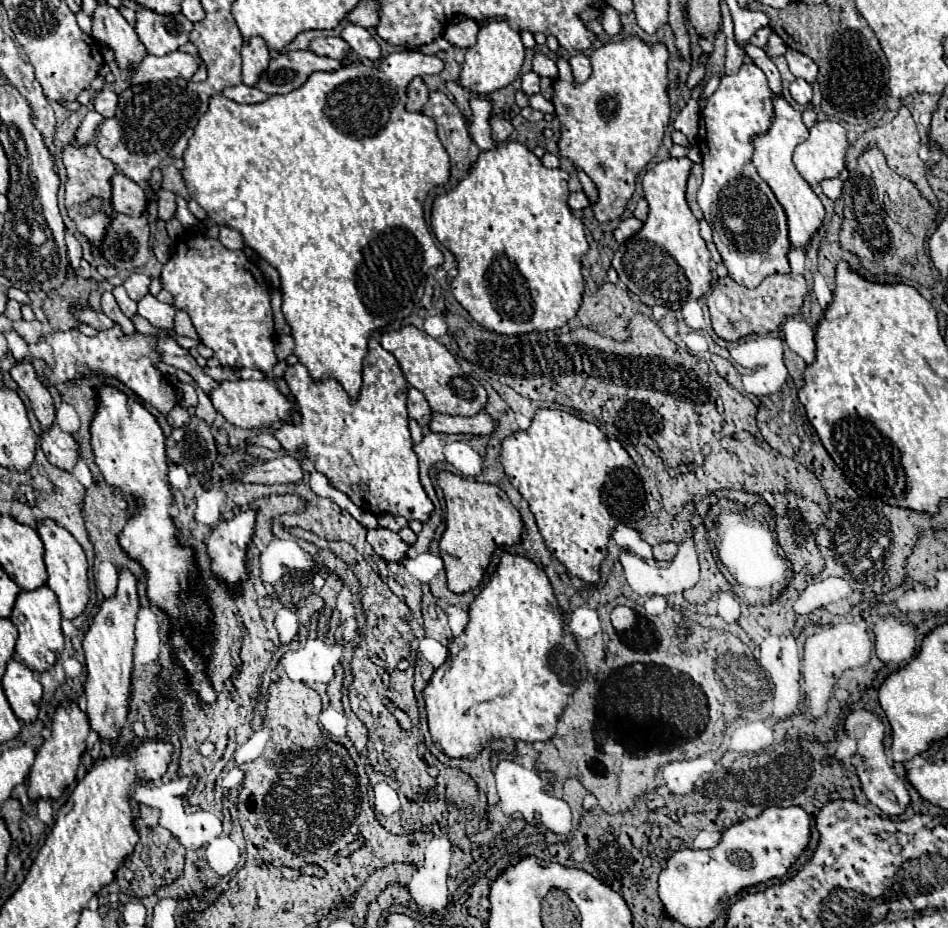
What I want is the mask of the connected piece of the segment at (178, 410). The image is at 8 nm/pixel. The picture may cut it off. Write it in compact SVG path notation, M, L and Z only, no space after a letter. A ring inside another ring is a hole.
M176 406L176 408L172 408L168 418L170 418L172 428L182 428L182 426L186 426L190 422L190 412L186 408L182 408L182 406Z

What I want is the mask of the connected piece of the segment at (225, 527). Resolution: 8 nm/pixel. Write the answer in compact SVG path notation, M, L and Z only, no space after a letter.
M240 512L234 520L218 524L206 546L212 558L212 572L226 582L230 590L238 590L240 582L246 580L246 548L252 540L256 512Z

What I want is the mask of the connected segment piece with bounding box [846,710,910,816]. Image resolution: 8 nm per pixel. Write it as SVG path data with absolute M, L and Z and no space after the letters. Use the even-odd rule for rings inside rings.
M856 710L856 712L848 714L846 732L858 744L858 750L856 750L856 756L854 756L854 766L856 766L856 774L860 778L860 784L862 784L862 790L864 790L866 798L888 816L904 814L906 806L910 804L910 796L903 780L896 777L896 774L892 772L892 768L886 762L886 754L884 754L884 724L882 724L882 720L876 714L868 712L868 710ZM888 790L894 796L884 796Z

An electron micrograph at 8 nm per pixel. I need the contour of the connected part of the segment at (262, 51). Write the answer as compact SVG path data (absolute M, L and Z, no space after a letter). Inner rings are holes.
M258 36L242 46L242 82L246 86L256 86L260 74L268 68L270 52Z

